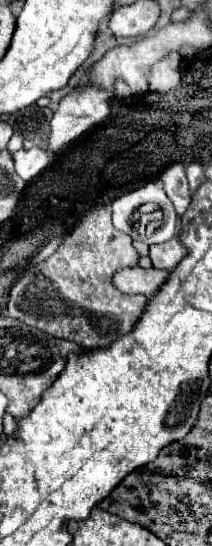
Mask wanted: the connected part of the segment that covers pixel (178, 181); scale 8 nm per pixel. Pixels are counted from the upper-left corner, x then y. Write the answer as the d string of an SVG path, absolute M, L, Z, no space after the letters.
M174 163L168 167L160 179L164 181L164 191L174 203L178 215L182 215L188 205L190 205L190 189L188 189L188 179L186 179L186 167L182 163Z

